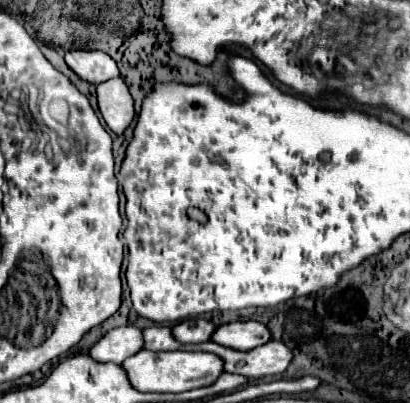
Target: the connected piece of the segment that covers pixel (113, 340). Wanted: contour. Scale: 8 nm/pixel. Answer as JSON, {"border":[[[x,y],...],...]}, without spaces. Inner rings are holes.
{"border":[[[119,326],[109,330],[95,346],[89,348],[89,356],[95,362],[121,364],[143,348],[141,330],[137,326]]]}

